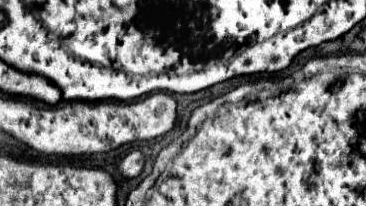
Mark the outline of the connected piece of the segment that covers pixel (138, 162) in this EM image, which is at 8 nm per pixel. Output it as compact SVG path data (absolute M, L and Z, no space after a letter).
M131 150L117 166L117 172L125 178L135 178L141 174L143 170L143 164L145 164L145 156L139 152L139 150Z

